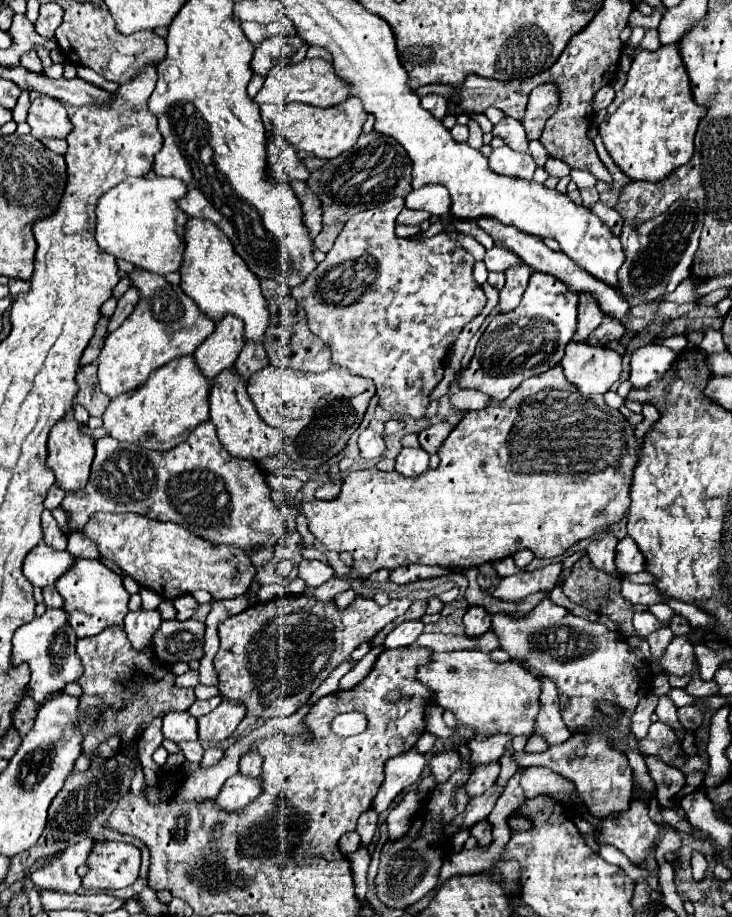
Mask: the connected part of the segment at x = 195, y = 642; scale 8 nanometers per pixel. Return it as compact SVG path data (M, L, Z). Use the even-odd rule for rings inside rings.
M166 620L156 632L154 638L156 658L172 662L192 662L202 660L204 656L204 624L198 620Z

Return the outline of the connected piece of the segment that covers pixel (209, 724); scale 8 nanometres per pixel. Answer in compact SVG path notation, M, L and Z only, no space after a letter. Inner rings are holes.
M222 700L222 704L218 708L208 712L206 716L198 718L198 736L200 736L200 740L220 742L234 734L236 726L242 722L244 716L246 716L244 706L240 706L238 702Z

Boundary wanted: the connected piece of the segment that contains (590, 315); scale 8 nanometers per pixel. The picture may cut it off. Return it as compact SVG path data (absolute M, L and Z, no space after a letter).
M578 294L580 304L578 304L578 330L576 330L576 342L584 342L590 332L596 330L596 326L602 324L606 318L596 300L590 294Z

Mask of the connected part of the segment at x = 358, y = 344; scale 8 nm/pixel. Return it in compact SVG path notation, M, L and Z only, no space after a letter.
M392 198L354 214L354 218L344 224L326 260L290 294L306 310L308 328L330 348L334 364L348 368L350 374L374 380L376 396L386 412L418 420L424 418L424 410L430 404L430 392L443 379L450 348L462 328L482 312L486 294L474 282L474 258L458 242L450 240L446 232L428 240L398 238L394 234L396 216L402 206L402 198Z

